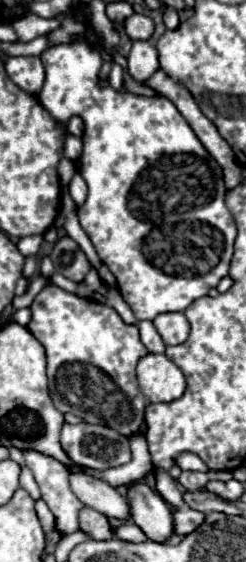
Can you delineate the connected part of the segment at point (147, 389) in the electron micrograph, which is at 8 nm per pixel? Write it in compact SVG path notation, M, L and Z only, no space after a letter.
M147 354L137 364L141 392L149 402L173 402L185 392L183 372L163 354Z

